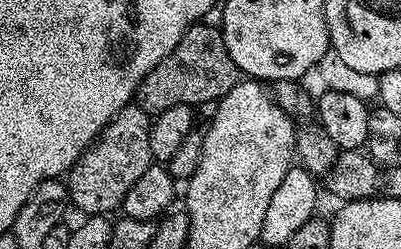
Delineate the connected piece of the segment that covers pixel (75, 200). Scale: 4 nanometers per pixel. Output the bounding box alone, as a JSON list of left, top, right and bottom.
[65,104,152,215]

